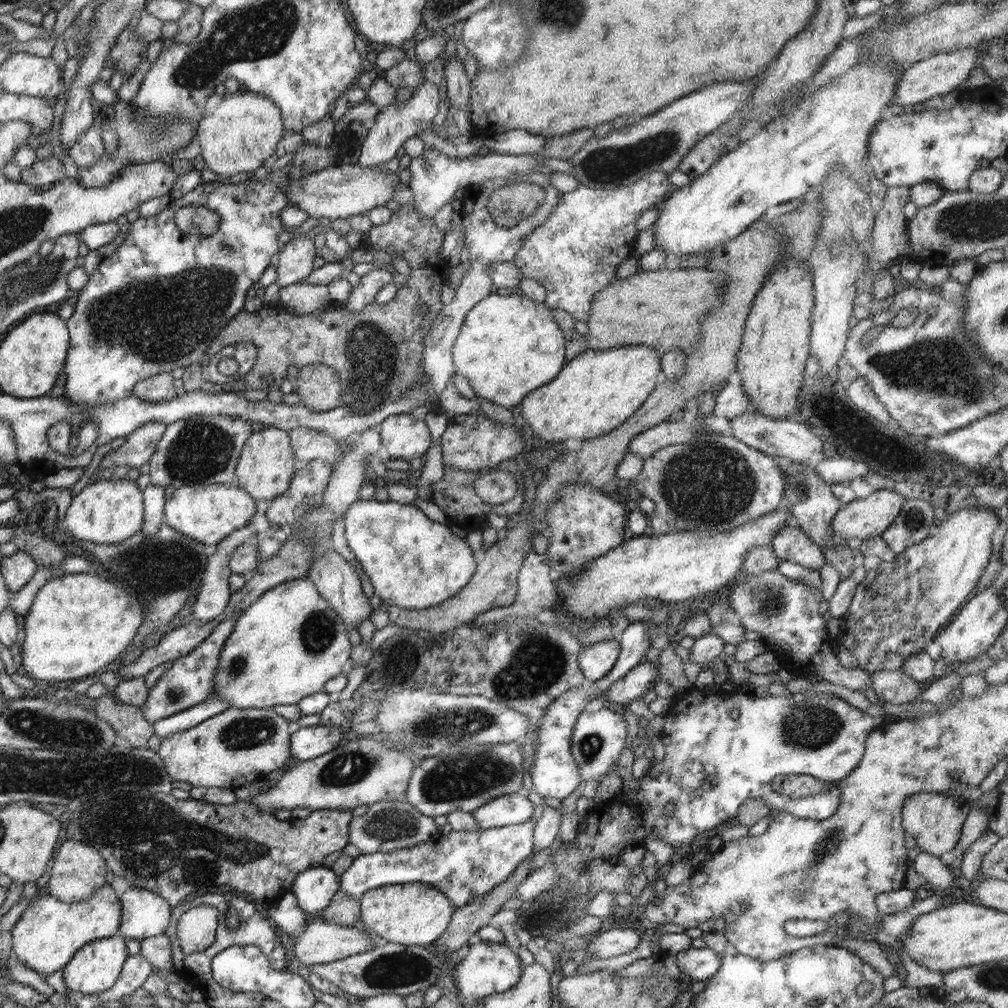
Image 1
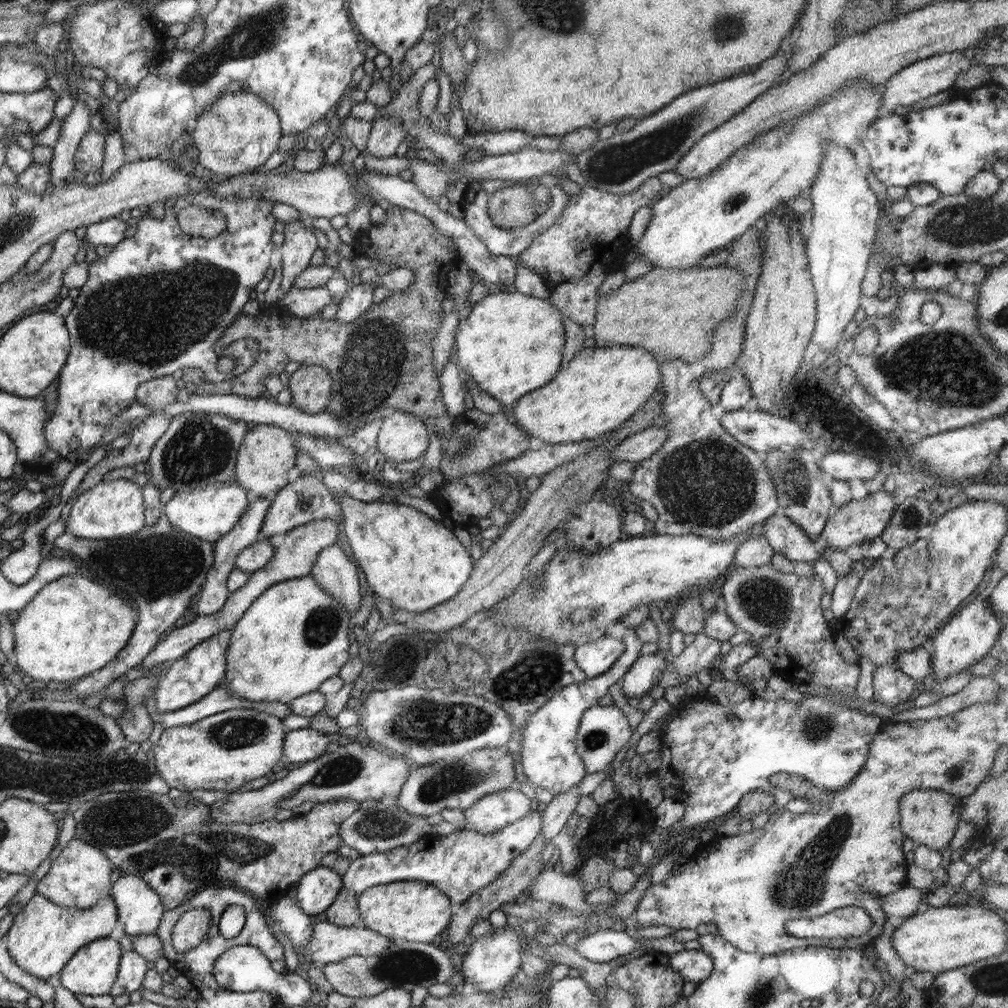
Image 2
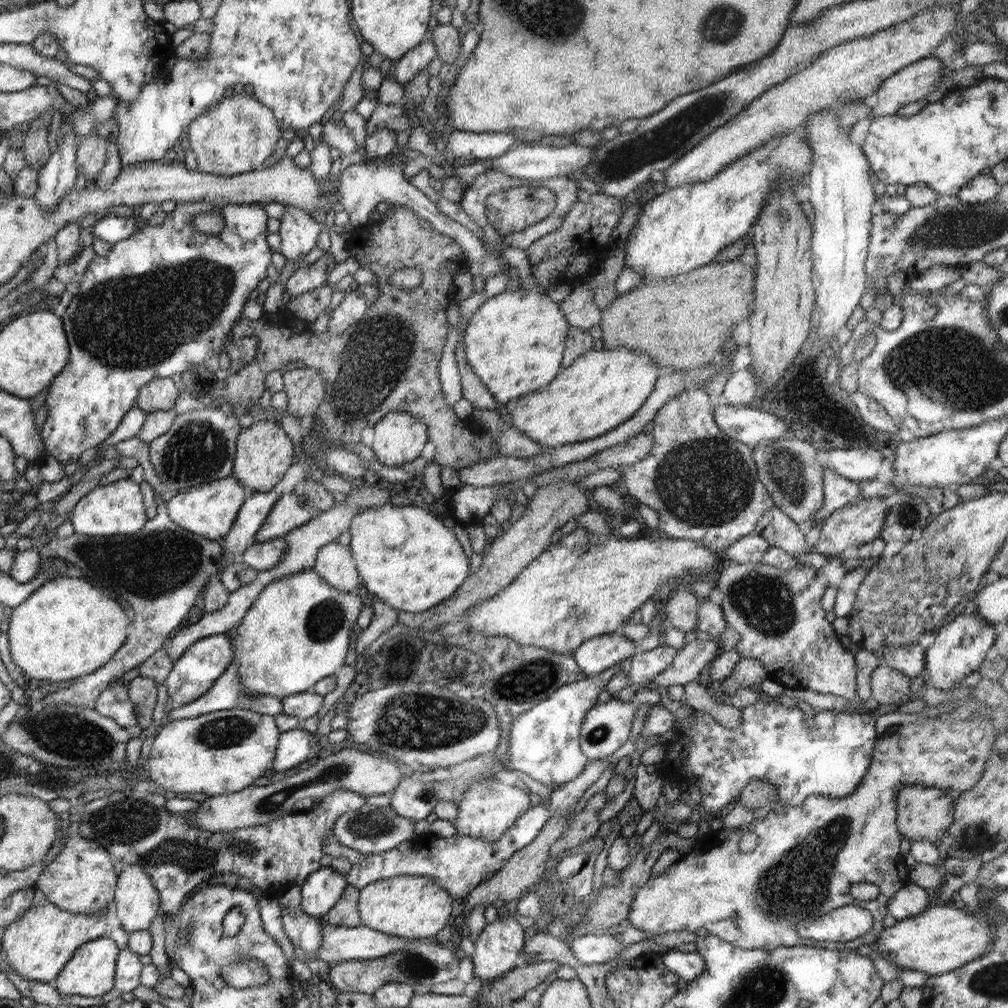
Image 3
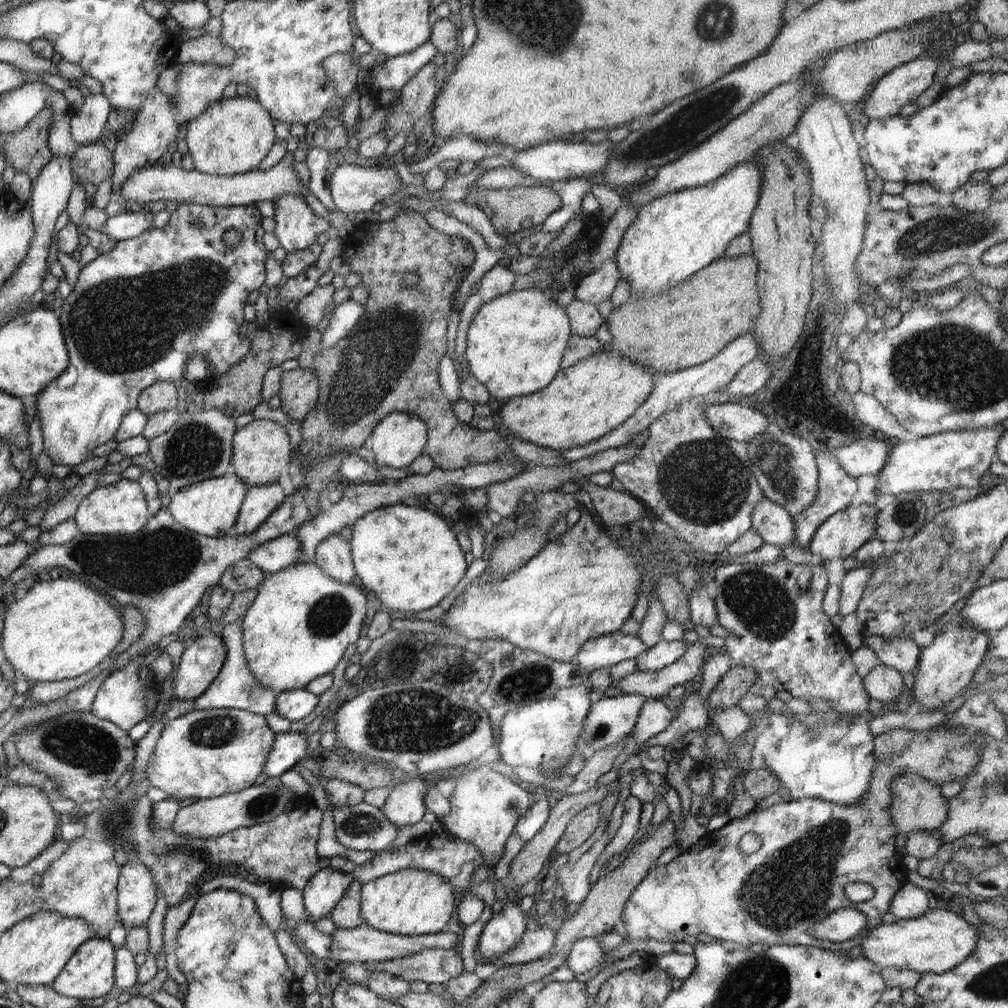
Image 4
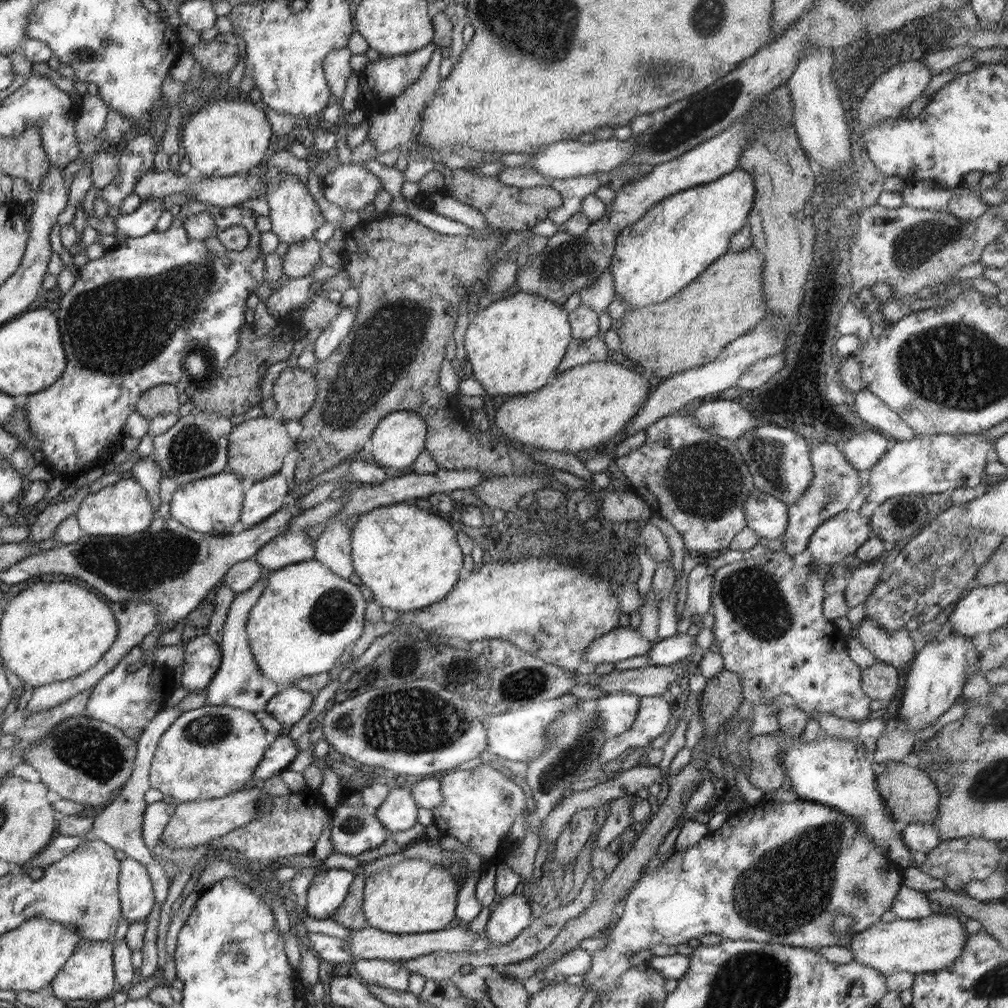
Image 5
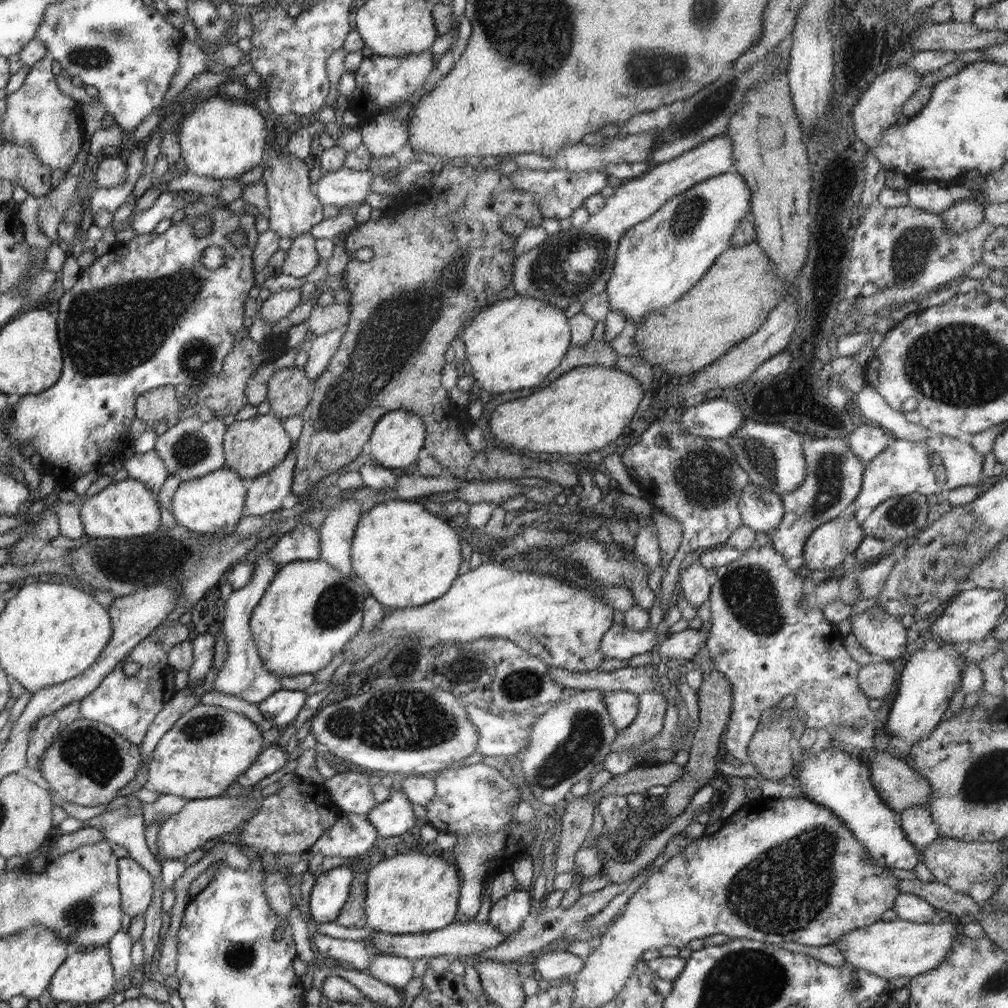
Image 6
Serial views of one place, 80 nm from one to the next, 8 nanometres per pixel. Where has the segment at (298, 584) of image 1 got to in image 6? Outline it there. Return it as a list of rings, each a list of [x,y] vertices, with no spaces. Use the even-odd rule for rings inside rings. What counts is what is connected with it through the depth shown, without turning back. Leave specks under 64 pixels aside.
[[[323,560],[294,561],[279,567],[250,618],[252,638],[264,666],[276,678],[323,670],[363,629],[366,599],[361,579],[343,575]]]

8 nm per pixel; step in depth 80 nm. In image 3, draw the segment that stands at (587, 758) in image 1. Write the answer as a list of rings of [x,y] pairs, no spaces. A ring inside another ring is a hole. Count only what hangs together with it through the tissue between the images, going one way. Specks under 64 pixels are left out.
[[[638,690],[632,701],[622,701],[620,699],[611,699],[604,704],[595,704],[584,717],[581,735],[580,735],[580,750],[588,758],[590,762],[598,762],[598,760],[606,760],[612,757],[622,745],[630,738],[630,728],[636,711],[640,704],[644,702],[658,704],[660,703],[661,695],[657,690]]]

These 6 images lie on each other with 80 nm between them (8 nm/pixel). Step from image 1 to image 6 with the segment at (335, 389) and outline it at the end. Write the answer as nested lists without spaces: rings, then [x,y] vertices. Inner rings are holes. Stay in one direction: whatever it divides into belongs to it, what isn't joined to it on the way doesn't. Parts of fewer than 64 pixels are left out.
[[[302,367],[276,369],[267,382],[271,413],[283,419],[300,414],[310,403],[314,389],[314,382]]]

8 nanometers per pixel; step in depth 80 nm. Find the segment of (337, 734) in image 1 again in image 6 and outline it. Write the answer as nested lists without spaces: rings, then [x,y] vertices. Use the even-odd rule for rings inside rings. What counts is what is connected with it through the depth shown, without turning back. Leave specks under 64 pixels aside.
[[[270,744],[261,753],[260,758],[254,763],[236,782],[240,786],[256,785],[266,776],[276,772],[287,764],[289,754],[286,748],[280,747],[278,744]]]

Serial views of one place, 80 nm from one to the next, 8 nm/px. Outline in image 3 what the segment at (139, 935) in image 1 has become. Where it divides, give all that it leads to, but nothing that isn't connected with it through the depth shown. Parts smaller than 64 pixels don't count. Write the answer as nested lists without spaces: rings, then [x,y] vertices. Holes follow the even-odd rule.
[[[126,865],[118,879],[116,889],[116,916],[128,934],[149,930],[161,908],[160,894],[142,865]]]

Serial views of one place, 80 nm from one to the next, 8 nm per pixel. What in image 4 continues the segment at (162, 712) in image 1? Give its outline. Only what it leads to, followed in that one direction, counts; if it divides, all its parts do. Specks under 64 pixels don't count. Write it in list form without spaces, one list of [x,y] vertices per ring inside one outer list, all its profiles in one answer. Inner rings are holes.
[[[212,632],[199,636],[184,650],[174,678],[176,701],[194,700],[214,683],[224,667],[226,645]]]

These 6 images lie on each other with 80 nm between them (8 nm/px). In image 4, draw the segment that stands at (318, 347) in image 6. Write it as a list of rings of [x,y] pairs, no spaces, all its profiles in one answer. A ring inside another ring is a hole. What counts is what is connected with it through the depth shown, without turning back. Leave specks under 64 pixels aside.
[[[350,299],[335,305],[332,318],[321,335],[321,348],[330,348],[340,342],[355,327],[364,310],[365,305]]]

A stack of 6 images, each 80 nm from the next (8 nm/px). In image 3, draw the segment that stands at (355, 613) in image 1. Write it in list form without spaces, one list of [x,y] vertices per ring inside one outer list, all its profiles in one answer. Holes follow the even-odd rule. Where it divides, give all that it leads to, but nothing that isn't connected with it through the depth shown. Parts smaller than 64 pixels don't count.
[[[338,540],[320,547],[313,568],[331,584],[331,587],[341,591],[356,591],[359,586],[359,572],[351,550],[338,543]]]

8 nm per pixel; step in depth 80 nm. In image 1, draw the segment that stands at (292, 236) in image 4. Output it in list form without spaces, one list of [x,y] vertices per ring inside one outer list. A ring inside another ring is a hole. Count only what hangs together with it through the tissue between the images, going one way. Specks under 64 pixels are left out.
[[[298,234],[297,237],[289,240],[283,247],[282,253],[278,253],[278,257],[276,258],[277,283],[281,287],[284,287],[304,282],[310,276],[310,272],[314,270],[313,261],[316,259],[318,253],[313,237]]]

